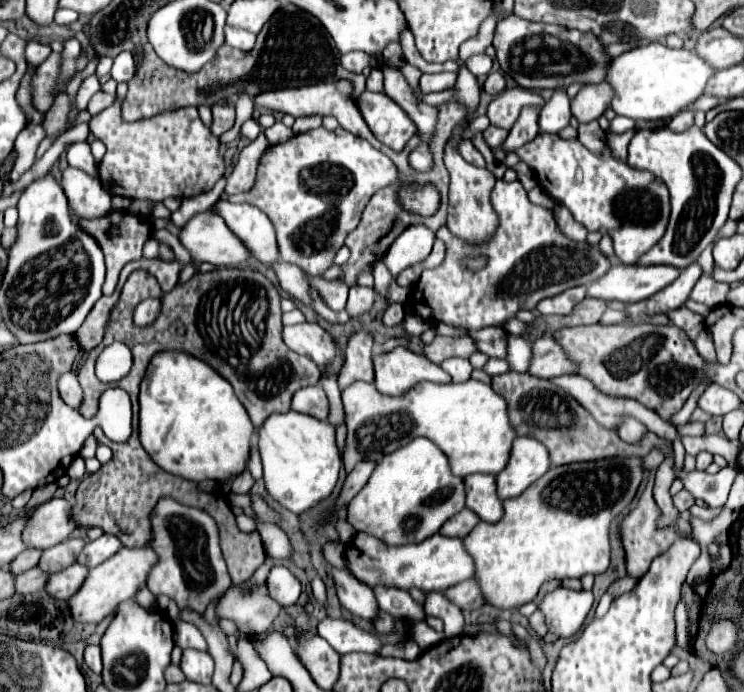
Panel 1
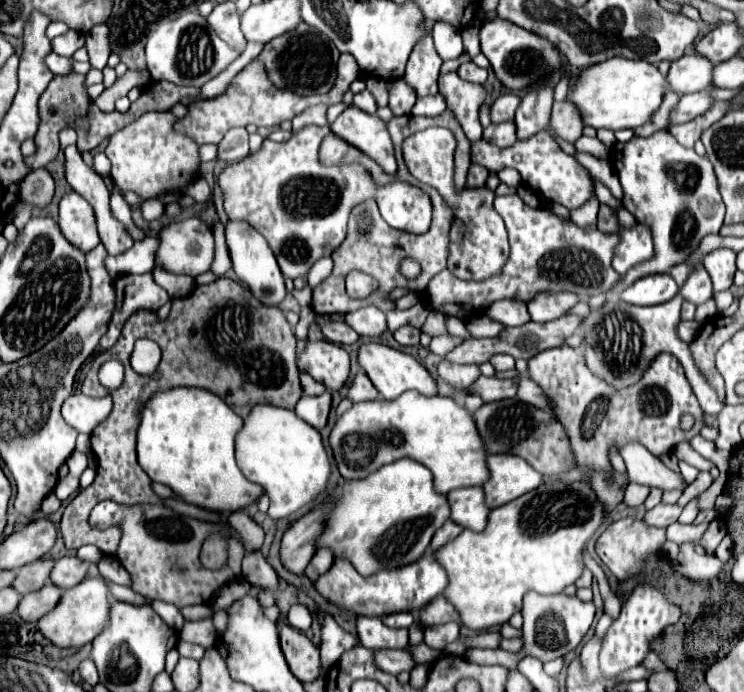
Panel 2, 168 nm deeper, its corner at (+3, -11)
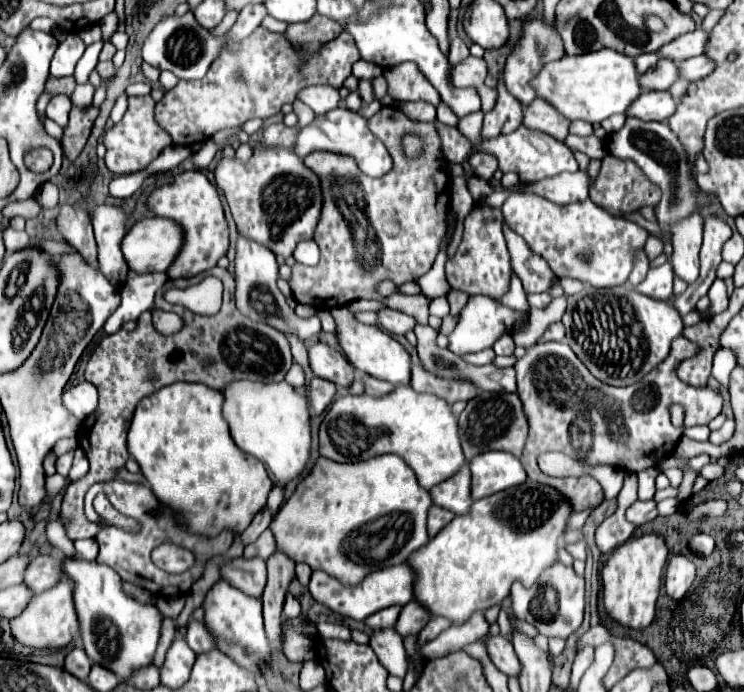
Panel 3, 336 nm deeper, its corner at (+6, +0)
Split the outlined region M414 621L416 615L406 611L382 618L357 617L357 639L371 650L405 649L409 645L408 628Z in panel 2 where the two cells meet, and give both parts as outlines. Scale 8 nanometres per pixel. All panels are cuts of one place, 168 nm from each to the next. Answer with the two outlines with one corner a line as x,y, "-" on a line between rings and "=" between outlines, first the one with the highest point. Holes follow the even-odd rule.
391,613
391,615
383,615
381,618
382,623
387,624
390,628
406,628
408,629
416,621
416,615
407,613
=
357,617
357,639
371,650
405,649
409,632
406,628
390,628
381,618

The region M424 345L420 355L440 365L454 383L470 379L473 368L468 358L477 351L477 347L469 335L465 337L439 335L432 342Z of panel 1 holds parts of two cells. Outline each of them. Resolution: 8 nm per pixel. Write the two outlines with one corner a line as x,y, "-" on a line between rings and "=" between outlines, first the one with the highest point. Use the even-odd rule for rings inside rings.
439,335
432,342
424,345
420,355
438,365
448,360
448,358
461,357
468,359
477,351
475,341
469,335
465,337
444,337
=
461,357
448,358
440,364
442,370
445,370
454,383
465,382
470,379
472,365
469,359

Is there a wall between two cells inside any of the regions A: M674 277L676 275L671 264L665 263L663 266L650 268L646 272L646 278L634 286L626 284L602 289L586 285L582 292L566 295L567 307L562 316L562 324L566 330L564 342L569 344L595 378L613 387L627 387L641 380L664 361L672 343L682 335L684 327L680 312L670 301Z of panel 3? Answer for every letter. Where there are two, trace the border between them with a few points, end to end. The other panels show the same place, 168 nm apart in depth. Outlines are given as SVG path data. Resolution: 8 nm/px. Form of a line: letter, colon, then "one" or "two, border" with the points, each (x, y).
A: two, border (633, 286), (636, 291), (656, 299), (669, 299)

